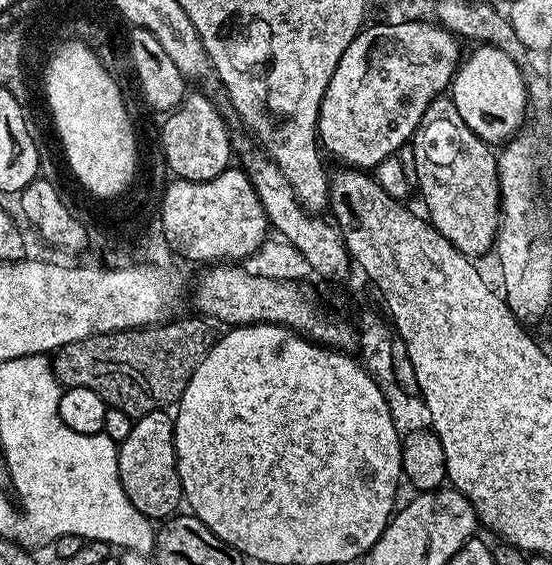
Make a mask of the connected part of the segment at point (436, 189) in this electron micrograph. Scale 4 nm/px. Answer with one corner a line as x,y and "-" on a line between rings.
443,94
426,108
411,146
414,184
432,226
468,257
489,253
500,226
500,177
491,145
471,132
451,97

